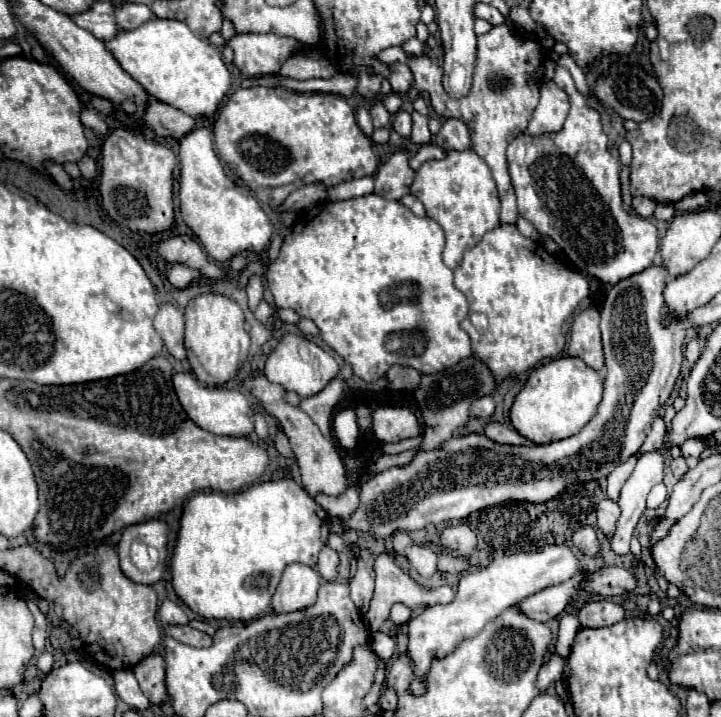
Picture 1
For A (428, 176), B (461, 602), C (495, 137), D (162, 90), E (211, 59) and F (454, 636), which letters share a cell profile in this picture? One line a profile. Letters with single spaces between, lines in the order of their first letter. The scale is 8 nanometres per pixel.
A
B F
C
D E

